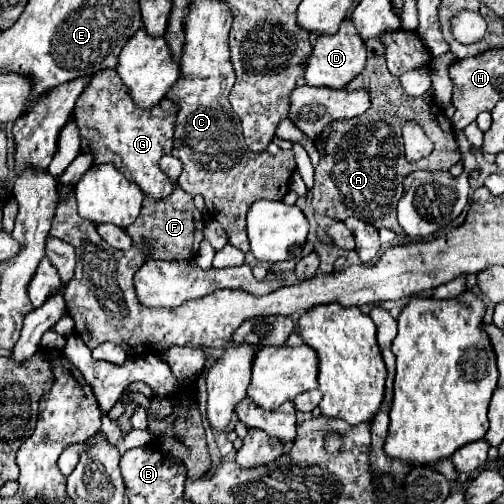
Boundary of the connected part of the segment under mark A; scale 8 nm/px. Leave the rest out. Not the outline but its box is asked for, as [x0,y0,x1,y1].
[312,38,462,236]

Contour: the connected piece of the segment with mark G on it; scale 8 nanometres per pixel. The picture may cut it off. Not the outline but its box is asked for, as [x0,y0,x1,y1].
[74,70,176,200]

